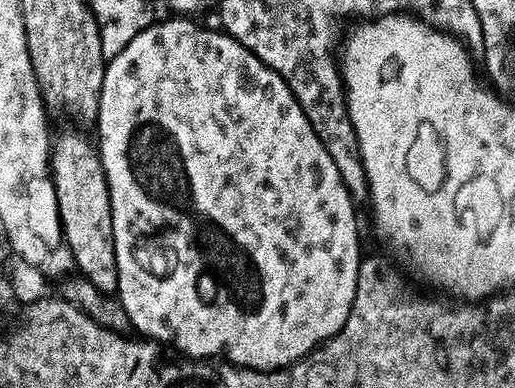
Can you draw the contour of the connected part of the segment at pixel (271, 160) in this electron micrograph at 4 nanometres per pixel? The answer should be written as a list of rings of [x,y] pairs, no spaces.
[[[192,18],[172,19],[176,20],[157,19],[135,36],[122,54],[104,65],[94,129],[100,135],[98,151],[110,190],[114,254],[118,258],[116,292],[133,329],[141,337],[164,346],[173,344],[180,351],[177,353],[185,357],[223,358],[238,368],[253,368],[259,372],[289,369],[338,334],[338,330],[346,326],[346,318],[350,318],[362,259],[360,228],[356,225],[357,205],[342,182],[342,174],[338,174],[338,166],[334,166],[334,158],[326,154],[326,146],[322,146],[318,134],[314,134],[310,118],[302,114],[302,106],[298,106],[284,79],[227,32],[203,28]]]

